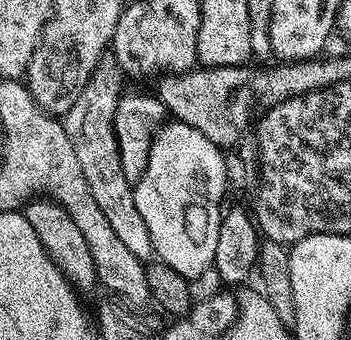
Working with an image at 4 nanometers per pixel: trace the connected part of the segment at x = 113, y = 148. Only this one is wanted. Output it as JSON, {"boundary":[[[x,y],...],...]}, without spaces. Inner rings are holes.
{"boundary":[[[106,53],[101,64],[91,73],[83,93],[79,93],[79,101],[75,101],[75,105],[71,105],[69,112],[63,116],[63,122],[65,132],[71,137],[75,157],[79,157],[79,169],[83,169],[83,177],[87,177],[87,185],[103,217],[107,217],[115,237],[119,237],[119,241],[123,241],[126,249],[137,259],[149,261],[154,258],[151,233],[147,233],[147,224],[139,214],[139,205],[135,205],[134,184],[129,183],[127,173],[123,173],[117,134],[113,132],[117,102],[123,94],[121,79],[123,72],[117,66],[117,60],[112,54]]]}

